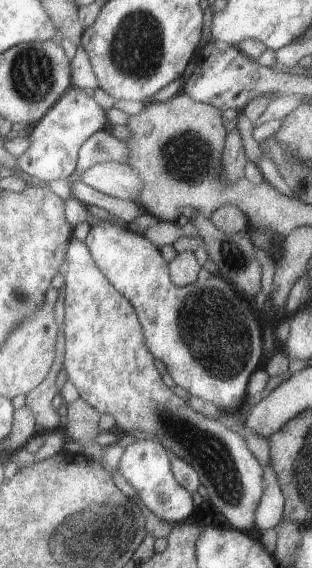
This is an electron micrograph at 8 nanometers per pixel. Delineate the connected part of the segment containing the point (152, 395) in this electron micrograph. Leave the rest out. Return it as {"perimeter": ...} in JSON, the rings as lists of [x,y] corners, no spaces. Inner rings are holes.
{"perimeter":[[[73,237],[65,254],[66,270],[62,274],[65,280],[65,360],[64,369],[72,384],[90,406],[100,414],[110,414],[123,433],[142,430],[152,434],[172,454],[186,460],[196,470],[202,486],[206,486],[210,502],[222,512],[233,528],[246,532],[256,526],[256,508],[265,490],[263,466],[250,452],[242,433],[233,432],[217,419],[210,420],[196,410],[192,410],[178,390],[164,384],[161,373],[154,364],[154,356],[144,342],[144,333],[134,307],[127,298],[110,284],[110,281],[92,258],[88,245]]]}

